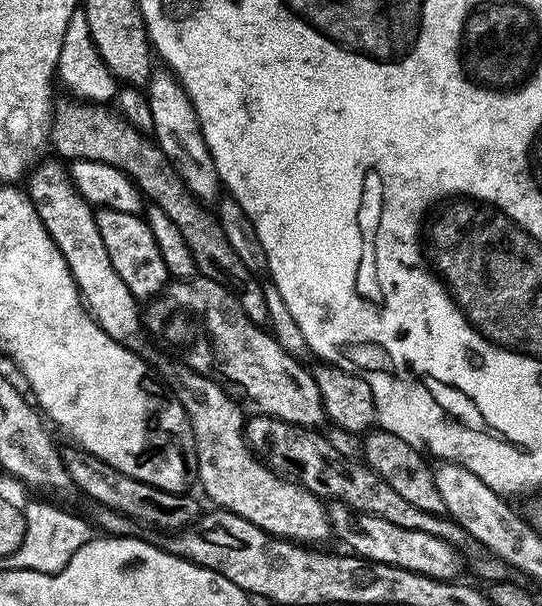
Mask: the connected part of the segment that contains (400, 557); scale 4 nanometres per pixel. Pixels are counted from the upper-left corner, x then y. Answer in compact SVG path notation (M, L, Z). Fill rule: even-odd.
M334 501L329 506L330 523L335 538L339 537L347 545L353 556L363 561L375 561L392 567L400 567L404 571L412 571L420 575L428 575L437 581L457 582L462 573L463 555L457 548L442 542L439 538L426 535L421 531L405 530L388 523L386 519L365 516L354 512L343 502Z

